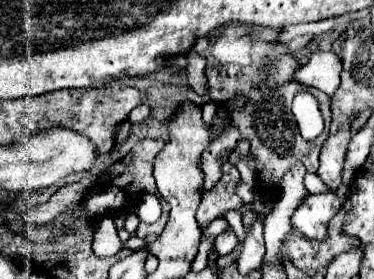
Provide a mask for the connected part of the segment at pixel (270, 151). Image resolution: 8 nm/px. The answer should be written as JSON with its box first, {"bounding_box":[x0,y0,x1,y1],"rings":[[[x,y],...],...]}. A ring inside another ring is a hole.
{"bounding_box":[205,25,331,195],"rings":[[[233,25],[233,35],[229,35],[229,41],[225,43],[223,49],[215,51],[215,43],[205,53],[207,59],[207,81],[209,81],[209,95],[215,97],[221,103],[227,103],[229,99],[243,95],[247,97],[245,105],[241,109],[235,109],[229,117],[231,125],[239,129],[243,137],[251,141],[251,153],[257,157],[257,183],[263,187],[263,193],[273,195],[277,193],[277,187],[281,183],[283,173],[297,165],[303,163],[307,171],[315,173],[319,165],[319,151],[321,145],[325,143],[325,137],[329,135],[329,121],[331,121],[331,97],[321,93],[315,87],[301,85],[295,81],[295,71],[299,69],[299,61],[293,57],[291,51],[281,51],[279,49],[279,35],[283,29],[261,29],[255,25]],[[299,91],[309,91],[317,97],[319,101],[319,111],[325,111],[325,129],[323,133],[307,141],[301,137],[295,117],[291,113],[291,101],[295,93]]]}

